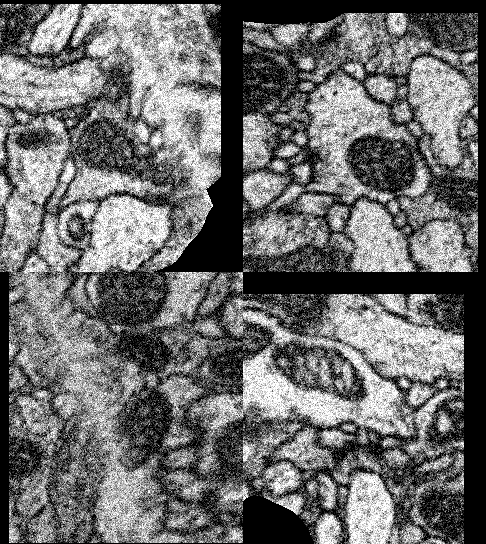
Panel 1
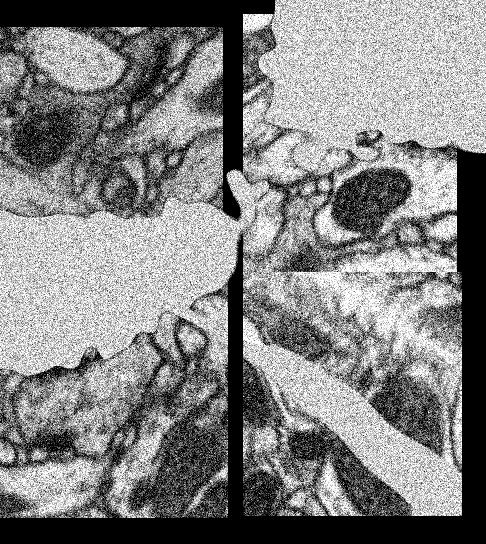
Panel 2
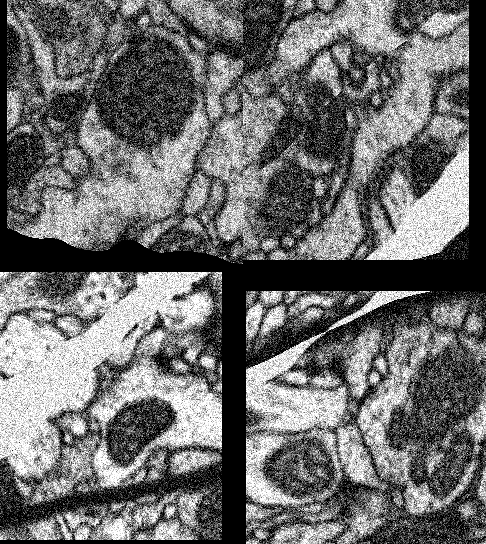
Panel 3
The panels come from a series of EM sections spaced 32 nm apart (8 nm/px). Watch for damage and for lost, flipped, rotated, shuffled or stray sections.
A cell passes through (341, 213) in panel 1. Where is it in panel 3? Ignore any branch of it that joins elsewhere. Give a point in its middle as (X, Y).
(68, 324)

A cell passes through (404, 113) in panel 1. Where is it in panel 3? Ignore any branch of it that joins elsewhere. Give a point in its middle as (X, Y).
(158, 459)

